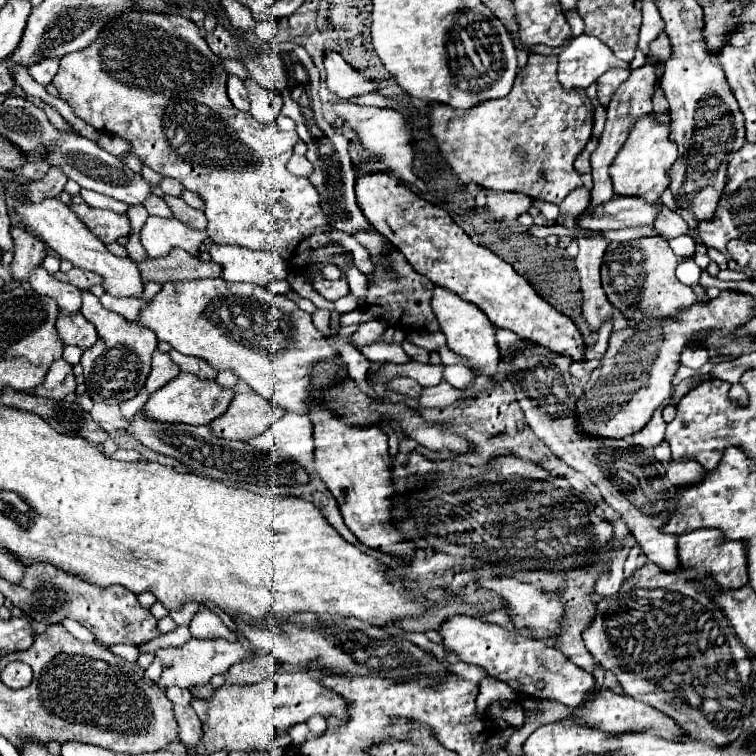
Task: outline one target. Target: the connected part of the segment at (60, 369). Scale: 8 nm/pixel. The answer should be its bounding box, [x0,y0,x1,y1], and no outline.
[34,358,76,400]

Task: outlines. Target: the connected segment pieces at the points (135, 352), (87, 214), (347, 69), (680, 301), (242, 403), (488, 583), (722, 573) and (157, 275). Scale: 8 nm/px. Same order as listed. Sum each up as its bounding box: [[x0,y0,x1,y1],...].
[[82,290,156,404],[70,198,130,244],[324,52,382,100],[602,236,696,322],[210,392,284,440],[476,570,562,638],[678,528,748,588],[136,248,220,284]]

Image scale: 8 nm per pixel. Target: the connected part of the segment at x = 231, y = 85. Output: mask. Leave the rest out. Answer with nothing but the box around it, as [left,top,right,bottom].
[228,76,250,112]

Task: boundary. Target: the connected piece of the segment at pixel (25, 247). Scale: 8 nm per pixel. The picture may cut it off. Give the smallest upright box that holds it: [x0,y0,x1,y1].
[10,226,46,282]

